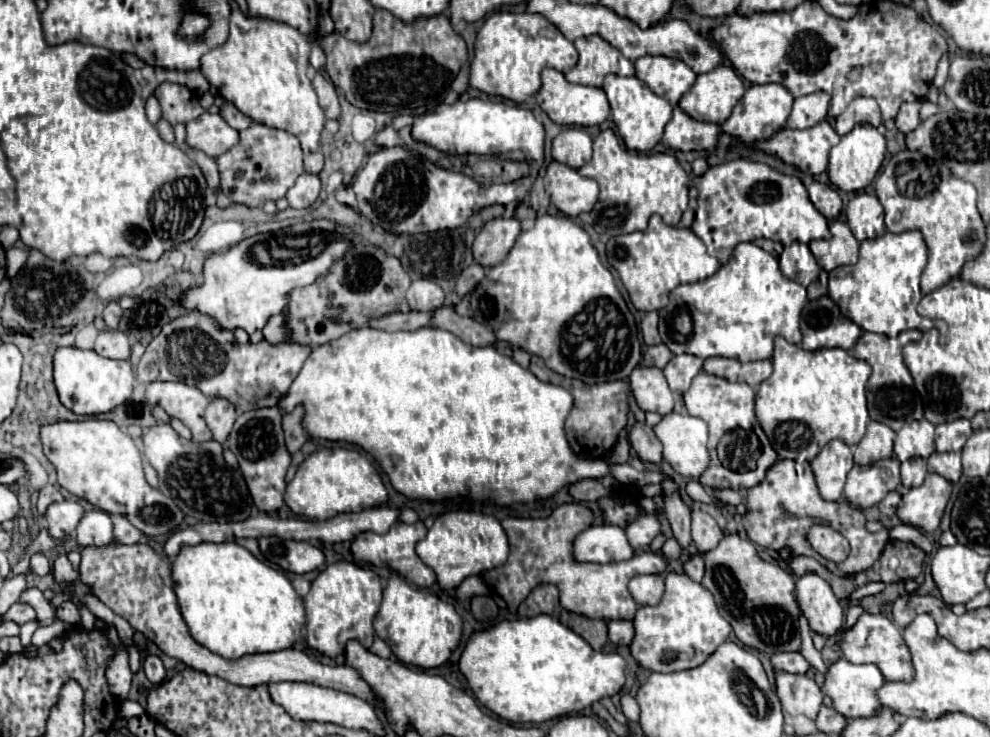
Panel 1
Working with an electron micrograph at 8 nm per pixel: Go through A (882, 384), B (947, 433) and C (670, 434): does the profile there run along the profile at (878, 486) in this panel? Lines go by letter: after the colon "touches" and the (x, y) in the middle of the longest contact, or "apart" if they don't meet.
A: apart
B: apart
C: apart

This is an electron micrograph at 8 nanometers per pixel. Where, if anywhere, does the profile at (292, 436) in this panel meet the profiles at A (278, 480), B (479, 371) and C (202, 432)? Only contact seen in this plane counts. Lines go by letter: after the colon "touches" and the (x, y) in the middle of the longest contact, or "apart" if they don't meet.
A: touches (284, 434)
B: touches (303, 417)
C: apart

